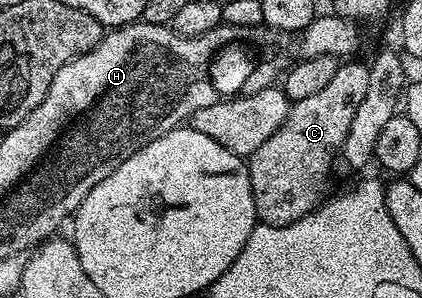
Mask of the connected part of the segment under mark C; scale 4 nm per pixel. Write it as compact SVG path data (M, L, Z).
M356 61L341 62L338 73L334 73L334 77L330 80L330 85L324 86L318 93L313 93L311 97L306 97L303 101L292 103L288 108L288 120L280 126L274 133L274 137L268 138L263 145L258 145L258 149L254 149L254 153L247 156L248 172L250 173L250 189L254 193L254 209L256 210L257 220L271 227L285 227L294 221L298 221L302 217L306 217L311 211L316 210L325 202L324 186L328 183L328 174L332 171L332 162L337 162L340 154L340 146L346 141L346 135L350 133L350 123L354 121L354 113L358 113L358 105L362 105L362 97L366 97L366 89L370 81L370 73L368 72L369 64L352 63Z

